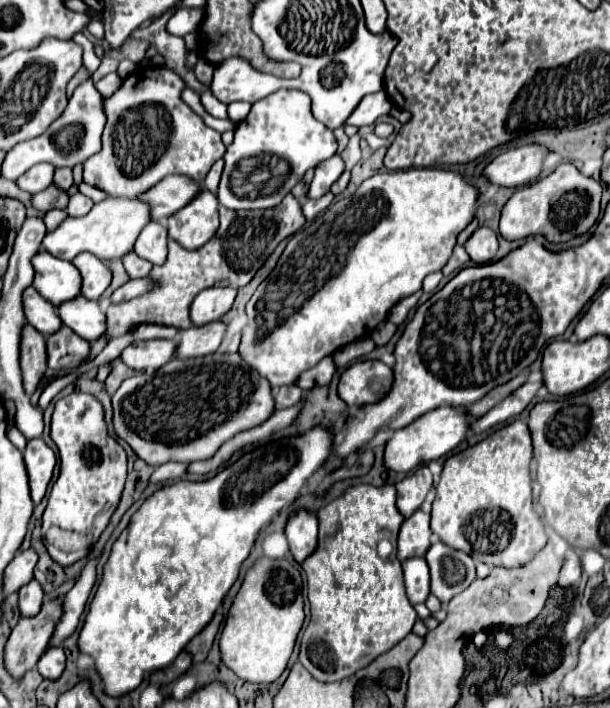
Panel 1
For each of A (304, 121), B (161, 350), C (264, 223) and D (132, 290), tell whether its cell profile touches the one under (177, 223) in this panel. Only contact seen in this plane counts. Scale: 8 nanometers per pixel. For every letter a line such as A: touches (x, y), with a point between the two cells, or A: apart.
A: touches (217, 199)
B: apart
C: touches (205, 242)
D: apart

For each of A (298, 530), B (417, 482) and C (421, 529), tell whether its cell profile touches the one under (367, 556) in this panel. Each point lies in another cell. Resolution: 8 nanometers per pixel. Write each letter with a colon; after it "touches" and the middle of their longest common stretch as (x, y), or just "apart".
A: touches (316, 538)
B: touches (396, 503)
C: touches (398, 532)

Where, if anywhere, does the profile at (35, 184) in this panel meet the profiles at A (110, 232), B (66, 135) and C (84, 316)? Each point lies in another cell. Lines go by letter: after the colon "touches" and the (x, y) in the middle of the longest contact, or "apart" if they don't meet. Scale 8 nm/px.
A: apart
B: touches (36, 165)
C: apart

